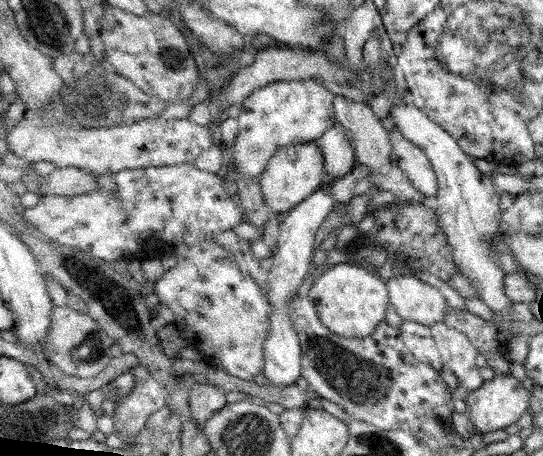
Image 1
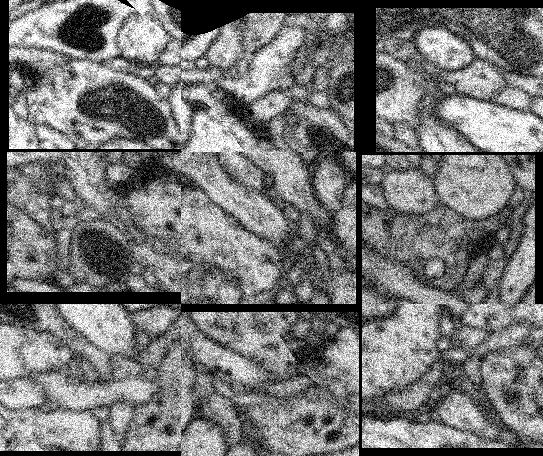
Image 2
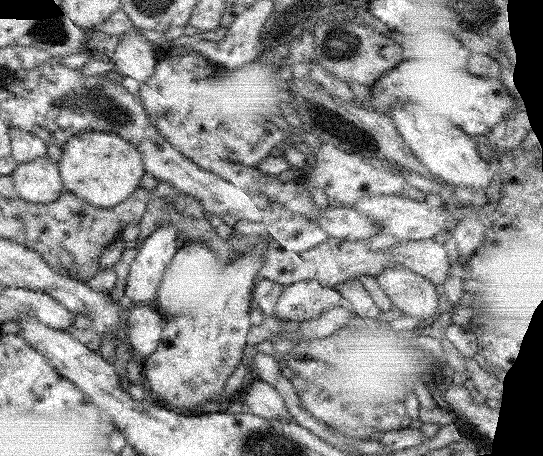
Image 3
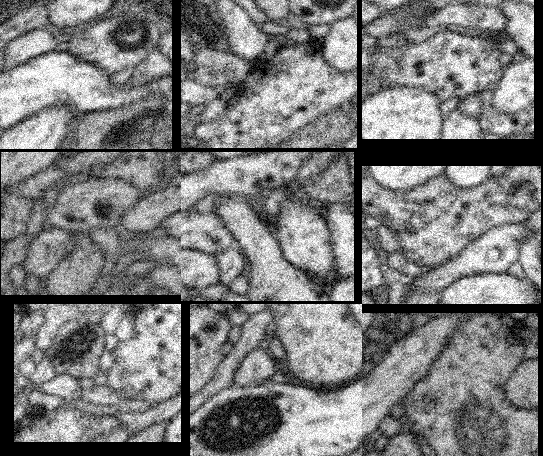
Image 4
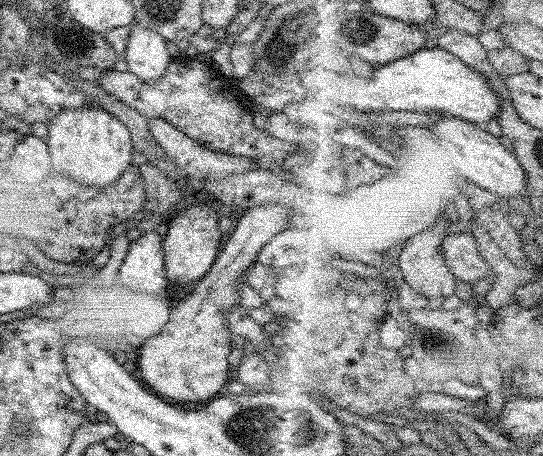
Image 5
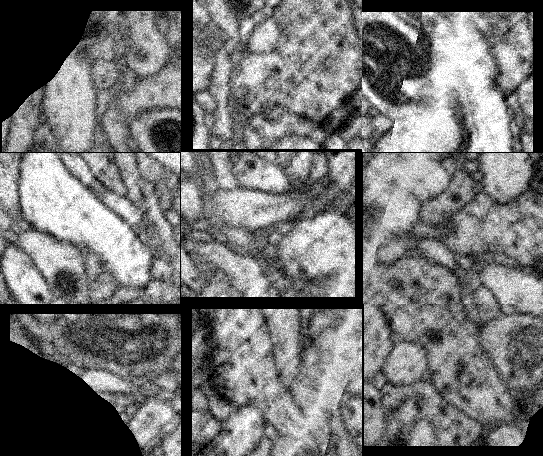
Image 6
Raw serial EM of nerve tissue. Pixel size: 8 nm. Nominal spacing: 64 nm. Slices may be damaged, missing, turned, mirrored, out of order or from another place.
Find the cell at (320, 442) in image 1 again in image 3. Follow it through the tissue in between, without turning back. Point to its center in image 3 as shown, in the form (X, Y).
(90, 0)

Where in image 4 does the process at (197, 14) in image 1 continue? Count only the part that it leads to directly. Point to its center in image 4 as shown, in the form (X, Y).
(257, 367)

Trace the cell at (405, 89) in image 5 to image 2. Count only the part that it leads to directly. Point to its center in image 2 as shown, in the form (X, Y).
(517, 140)

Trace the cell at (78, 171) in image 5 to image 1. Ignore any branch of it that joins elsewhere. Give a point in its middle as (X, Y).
(350, 301)

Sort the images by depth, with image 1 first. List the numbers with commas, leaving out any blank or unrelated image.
1, 2, 3, 4, 5, 6

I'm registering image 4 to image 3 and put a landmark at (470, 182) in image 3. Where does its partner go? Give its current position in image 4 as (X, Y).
(13, 170)

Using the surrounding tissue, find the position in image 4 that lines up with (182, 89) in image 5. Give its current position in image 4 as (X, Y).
(311, 72)

